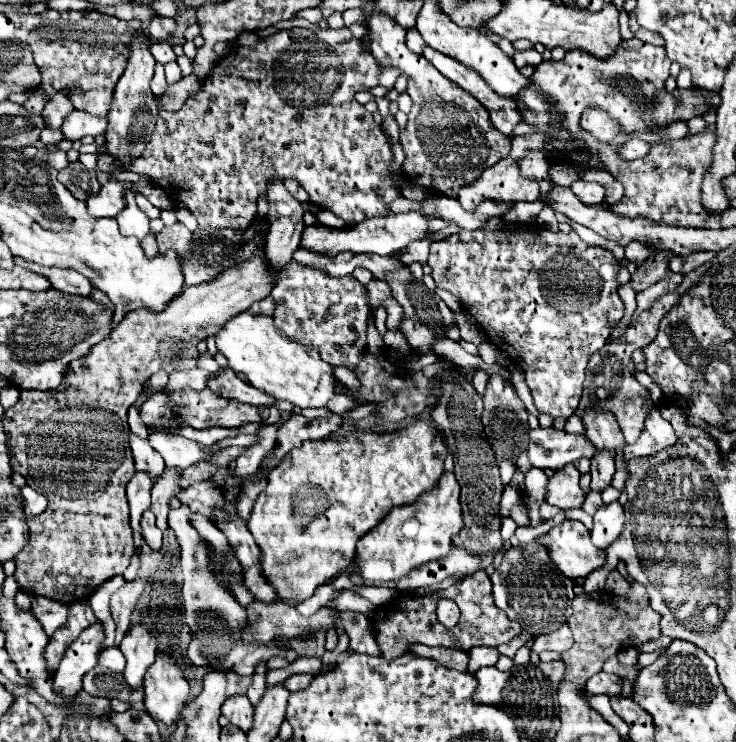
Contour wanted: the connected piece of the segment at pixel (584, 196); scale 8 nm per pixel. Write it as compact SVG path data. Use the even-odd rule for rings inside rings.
M575 180L571 184L571 190L579 200L585 204L599 204L605 200L605 186L599 182L587 182L587 180Z

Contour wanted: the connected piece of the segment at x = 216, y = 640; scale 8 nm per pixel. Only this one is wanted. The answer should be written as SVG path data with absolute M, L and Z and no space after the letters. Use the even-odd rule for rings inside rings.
M181 506L177 510L170 510L168 525L175 532L179 546L181 546L181 570L183 570L183 614L191 628L191 644L187 648L187 658L193 666L203 668L215 668L223 672L237 672L243 676L251 676L253 666L259 664L259 660L269 660L275 654L285 656L285 648L277 648L275 642L271 644L245 644L241 638L241 630L245 624L237 624L237 616L247 614L229 588L221 582L221 574L213 568L213 564L207 558L207 542L197 534L197 530L189 524L189 508ZM203 626L203 628L193 628ZM237 638L237 646L235 646Z

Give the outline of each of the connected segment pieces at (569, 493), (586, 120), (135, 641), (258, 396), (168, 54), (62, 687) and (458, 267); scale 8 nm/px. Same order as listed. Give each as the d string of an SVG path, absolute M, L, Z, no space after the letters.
M565 464L563 468L555 470L555 474L547 482L547 494L545 500L551 506L569 510L569 508L581 508L585 494L579 488L579 472L573 464Z
M595 108L583 114L581 124L585 130L589 130L593 136L597 136L603 142L611 142L619 134L619 124L615 124L615 120L611 120L605 112L599 112Z
M133 624L125 634L125 638L121 640L119 648L127 660L123 676L127 684L139 688L143 684L143 676L147 668L155 662L157 640L145 624Z
M225 368L219 372L217 378L211 378L211 384L207 384L213 392L219 392L225 398L255 404L255 406L273 406L277 400L269 396L267 392L259 392L251 384L239 380L231 368Z
M155 42L151 46L151 54L153 58L159 62L159 64L167 64L167 62L173 62L177 56L175 52L171 50L171 44L169 42Z
M103 624L87 628L67 648L57 672L53 674L53 690L63 698L73 698L81 690L83 674L97 664L97 652L103 640Z
M507 226L497 232L457 232L447 240L435 240L427 262L437 286L457 296L485 338L525 372L535 408L553 418L569 418L581 400L587 362L593 352L607 344L611 330L623 318L623 302L617 294L619 262L609 250L583 242L575 232L569 234L569 242L563 246L559 242L553 244L551 238L553 234L541 236L539 232L537 236L537 228L519 226Z

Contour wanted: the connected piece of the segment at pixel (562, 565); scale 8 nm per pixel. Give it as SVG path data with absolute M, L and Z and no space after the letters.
M565 520L539 536L539 544L549 550L553 564L563 576L577 580L605 566L605 554L593 546L589 530L581 522Z

